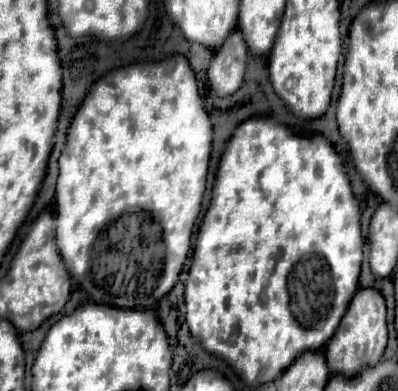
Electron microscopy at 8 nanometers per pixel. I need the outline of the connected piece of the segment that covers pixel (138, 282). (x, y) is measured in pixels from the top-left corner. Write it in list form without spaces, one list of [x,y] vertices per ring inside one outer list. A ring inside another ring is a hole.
[[[173,55],[157,62],[140,62],[138,65],[116,69],[110,75],[102,77],[96,83],[96,87],[90,89],[90,93],[86,95],[84,103],[80,105],[80,109],[76,111],[76,115],[72,119],[72,125],[68,129],[66,151],[62,151],[62,157],[60,157],[60,175],[58,175],[58,183],[56,183],[55,215],[56,221],[58,221],[56,223],[56,245],[64,259],[64,265],[68,267],[68,273],[76,281],[76,285],[82,287],[94,301],[108,303],[108,305],[112,303],[112,307],[122,307],[124,299],[130,299],[130,309],[154,311],[158,301],[176,285],[178,275],[180,275],[184,261],[188,257],[188,251],[190,251],[190,237],[192,237],[194,221],[202,209],[200,205],[202,205],[202,195],[206,189],[210,147],[212,147],[212,123],[208,119],[203,99],[198,95],[196,79],[188,65],[188,59],[182,55]]]

